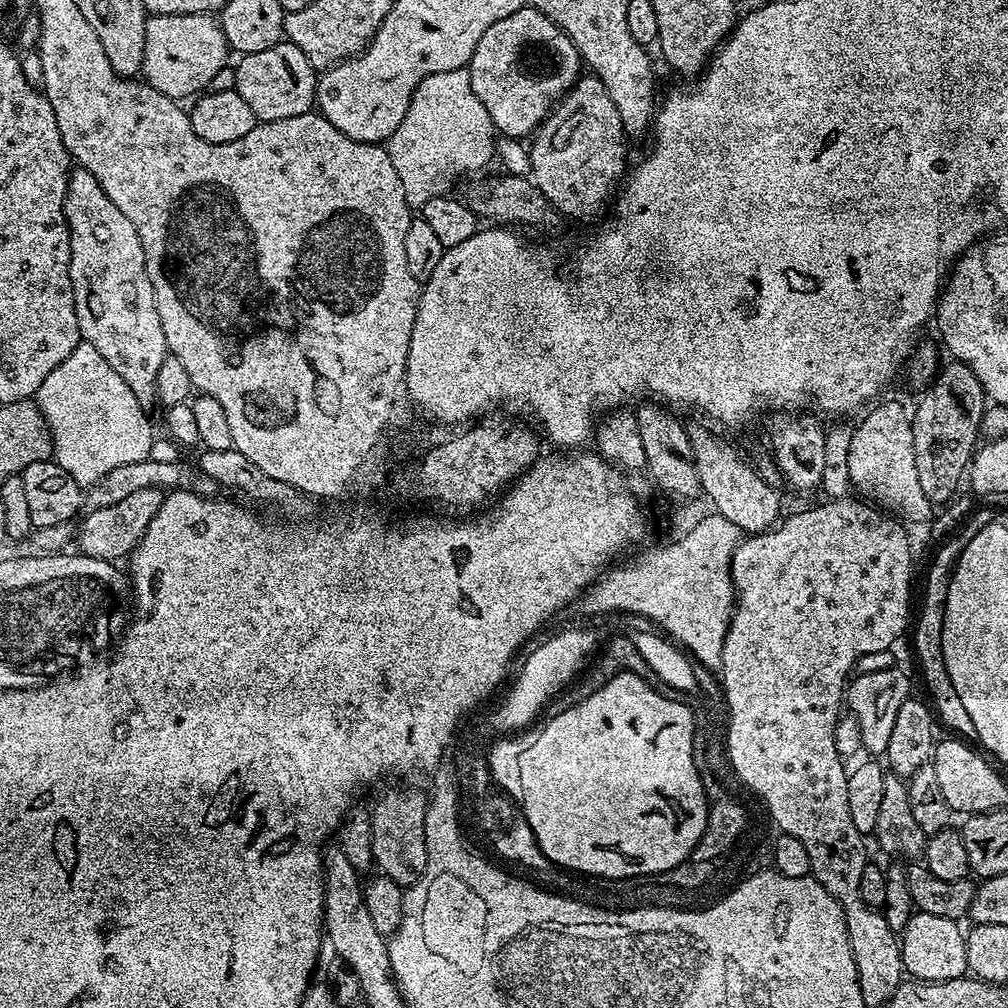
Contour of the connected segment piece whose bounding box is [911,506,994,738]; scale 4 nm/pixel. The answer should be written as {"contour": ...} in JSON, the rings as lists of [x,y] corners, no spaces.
{"contour":[[[977,507],[971,511],[963,524],[947,537],[948,540],[932,556],[932,565],[928,568],[928,577],[924,580],[924,601],[920,604],[920,617],[915,617],[912,632],[912,648],[916,651],[916,660],[920,663],[920,672],[924,675],[924,684],[932,695],[931,707],[935,715],[949,728],[949,733],[960,738],[975,737],[974,721],[966,714],[966,706],[962,706],[962,698],[958,698],[958,690],[954,690],[954,682],[950,682],[950,674],[946,674],[946,662],[942,658],[942,630],[944,629],[944,607],[946,594],[952,581],[952,569],[955,568],[960,552],[974,538],[980,528],[984,528],[993,518],[993,509]]]}

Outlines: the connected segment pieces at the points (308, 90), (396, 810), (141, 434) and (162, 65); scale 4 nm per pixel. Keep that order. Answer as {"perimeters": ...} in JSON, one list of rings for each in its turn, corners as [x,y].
{"perimeters":[[[[281,42],[270,46],[270,50],[245,52],[235,61],[236,86],[234,91],[254,110],[257,121],[294,118],[298,114],[313,111],[316,104],[317,69],[298,50],[298,46]]],[[[408,788],[405,792],[386,793],[373,808],[370,808],[372,859],[375,867],[405,890],[417,884],[426,870],[428,838],[424,819],[428,801],[429,797],[423,796],[418,789]]],[[[80,343],[62,366],[50,370],[34,399],[48,423],[55,462],[74,482],[93,486],[110,470],[149,459],[154,439],[149,413],[94,346]]],[[[202,12],[149,15],[144,39],[142,76],[150,87],[166,94],[171,100],[180,102],[183,101],[183,96],[195,97],[203,93],[214,74],[229,63],[228,56],[230,57],[228,39],[211,15]]]]}

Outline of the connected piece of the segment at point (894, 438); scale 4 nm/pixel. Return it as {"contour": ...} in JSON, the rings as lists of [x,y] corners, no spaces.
{"contour":[[[894,400],[879,404],[873,405],[874,408],[852,431],[848,454],[851,487],[859,497],[903,523],[925,525],[933,517],[934,506],[919,485],[911,413]]]}

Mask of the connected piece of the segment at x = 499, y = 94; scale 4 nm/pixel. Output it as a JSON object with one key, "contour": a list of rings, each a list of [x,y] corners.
{"contour":[[[525,6],[482,34],[466,69],[497,133],[504,138],[528,138],[580,78],[582,61],[574,42],[553,20]]]}

